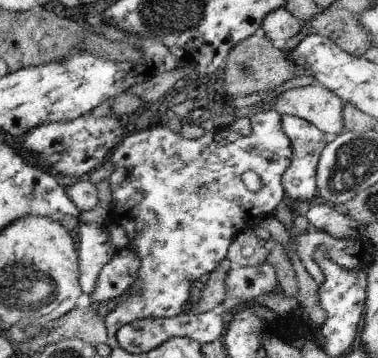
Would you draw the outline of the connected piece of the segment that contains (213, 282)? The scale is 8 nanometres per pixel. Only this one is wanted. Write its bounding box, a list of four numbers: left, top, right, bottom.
[190,259,233,313]

